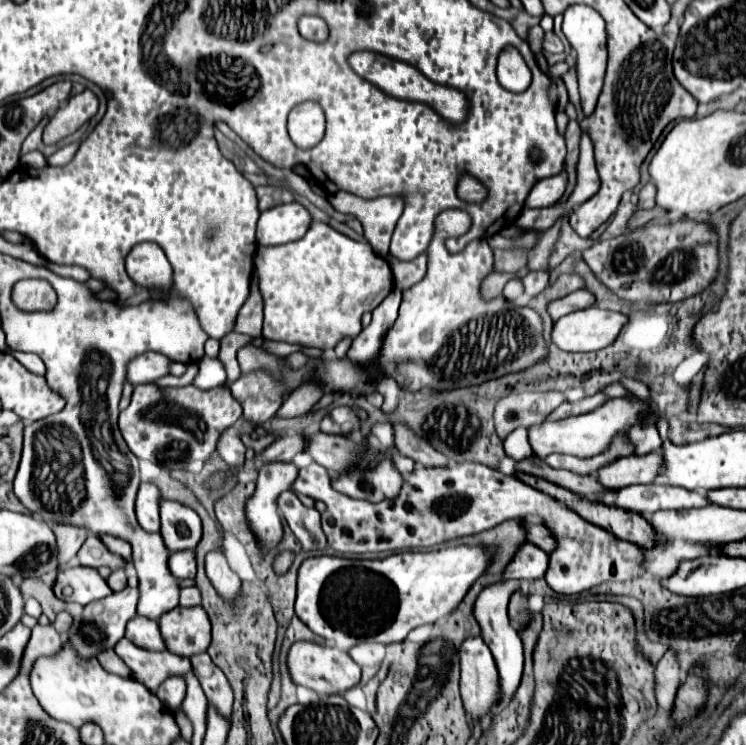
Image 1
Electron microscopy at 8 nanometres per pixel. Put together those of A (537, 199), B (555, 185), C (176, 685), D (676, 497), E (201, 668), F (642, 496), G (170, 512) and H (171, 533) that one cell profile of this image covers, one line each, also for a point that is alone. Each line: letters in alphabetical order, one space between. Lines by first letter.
A B
C
D F
E
G H

